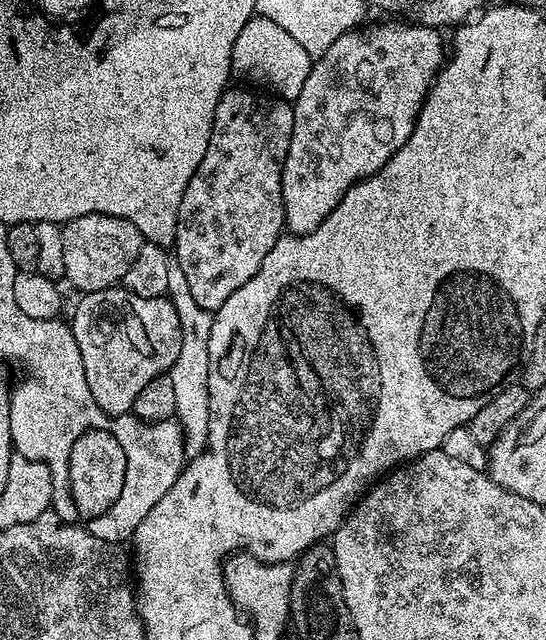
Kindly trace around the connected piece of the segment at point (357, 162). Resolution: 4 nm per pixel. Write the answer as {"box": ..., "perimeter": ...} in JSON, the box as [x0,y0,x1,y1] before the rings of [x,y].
{"box":[283,22,447,236],"perimeter":[[[420,22],[414,24],[377,24],[374,28],[369,28],[366,32],[354,30],[344,32],[322,56],[316,57],[312,61],[312,68],[307,80],[303,85],[303,90],[299,91],[295,103],[293,104],[293,133],[291,134],[291,146],[287,150],[287,158],[283,166],[283,204],[285,206],[285,227],[290,233],[298,236],[306,236],[311,230],[315,230],[326,220],[339,206],[343,194],[351,190],[351,186],[366,176],[373,176],[377,171],[389,161],[398,150],[411,138],[413,128],[417,125],[417,116],[425,104],[425,97],[429,94],[429,87],[437,79],[437,73],[441,70],[441,65],[447,59],[447,40],[436,28],[427,28]]]}

